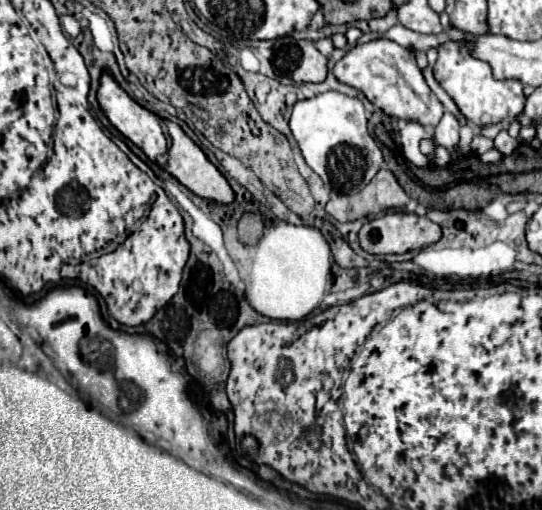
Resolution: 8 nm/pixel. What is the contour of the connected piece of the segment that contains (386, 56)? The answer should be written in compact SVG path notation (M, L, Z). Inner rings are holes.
M378 38L366 44L358 44L344 54L344 58L334 66L334 76L358 90L380 110L394 118L418 118L424 126L436 126L444 114L442 102L428 88L422 70L416 64L414 52L392 40Z

